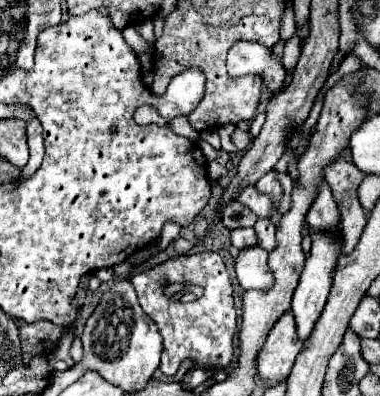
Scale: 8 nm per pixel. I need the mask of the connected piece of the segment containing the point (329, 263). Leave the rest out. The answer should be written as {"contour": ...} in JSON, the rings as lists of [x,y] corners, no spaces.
{"contour":[[[310,230],[310,234],[312,234],[312,250],[304,264],[304,270],[300,274],[300,282],[292,300],[292,312],[296,318],[296,332],[298,332],[300,342],[306,342],[306,338],[310,338],[318,322],[318,314],[322,314],[324,310],[326,298],[330,294],[330,286],[332,286],[332,272],[334,272],[334,266],[342,248],[340,236],[332,236],[328,232],[316,232],[316,230]]]}

